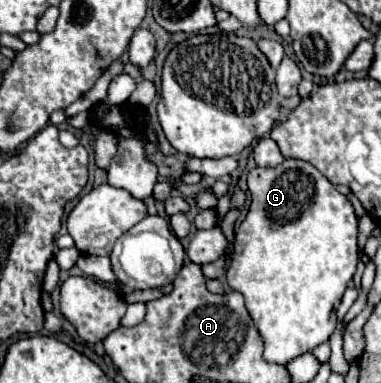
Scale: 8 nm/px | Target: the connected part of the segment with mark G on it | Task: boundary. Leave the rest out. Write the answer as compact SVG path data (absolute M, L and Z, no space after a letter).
M285 159L275 169L255 167L247 175L251 207L235 233L235 249L227 283L245 297L245 307L263 339L263 359L287 365L291 359L325 343L337 325L337 307L347 283L357 271L357 217L345 195L335 191L325 175L311 163Z

